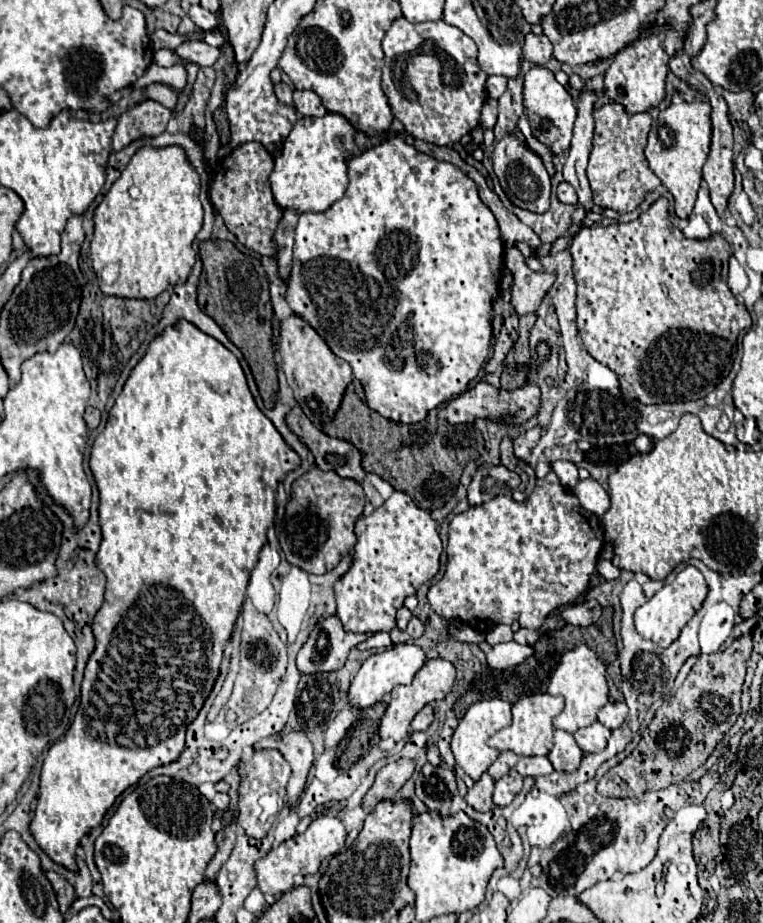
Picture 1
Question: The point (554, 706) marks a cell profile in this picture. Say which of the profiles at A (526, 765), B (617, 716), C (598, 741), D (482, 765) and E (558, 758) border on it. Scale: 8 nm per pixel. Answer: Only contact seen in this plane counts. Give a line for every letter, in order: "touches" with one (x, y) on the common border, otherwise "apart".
A: touches (532, 755)
B: apart
C: apart
D: touches (500, 729)
E: touches (552, 742)

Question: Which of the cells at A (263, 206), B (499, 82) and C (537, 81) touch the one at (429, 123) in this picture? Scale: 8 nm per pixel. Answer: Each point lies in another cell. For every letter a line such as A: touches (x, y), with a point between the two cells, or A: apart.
A: apart
B: touches (485, 86)
C: apart

